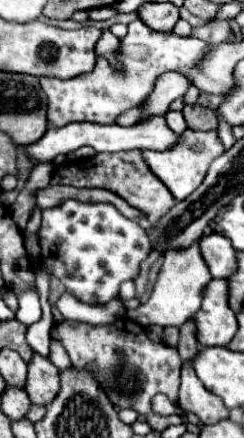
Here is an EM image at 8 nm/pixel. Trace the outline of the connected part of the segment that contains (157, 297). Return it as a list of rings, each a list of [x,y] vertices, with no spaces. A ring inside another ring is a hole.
[[[193,242],[187,248],[171,248],[165,254],[165,262],[161,266],[159,278],[153,286],[153,292],[145,304],[141,304],[135,310],[129,310],[127,316],[143,327],[159,325],[163,328],[168,326],[181,327],[201,306],[203,300],[203,290],[211,282],[211,272],[201,256],[199,242]],[[165,306],[165,312],[163,308]],[[165,314],[165,316],[163,316]]]

